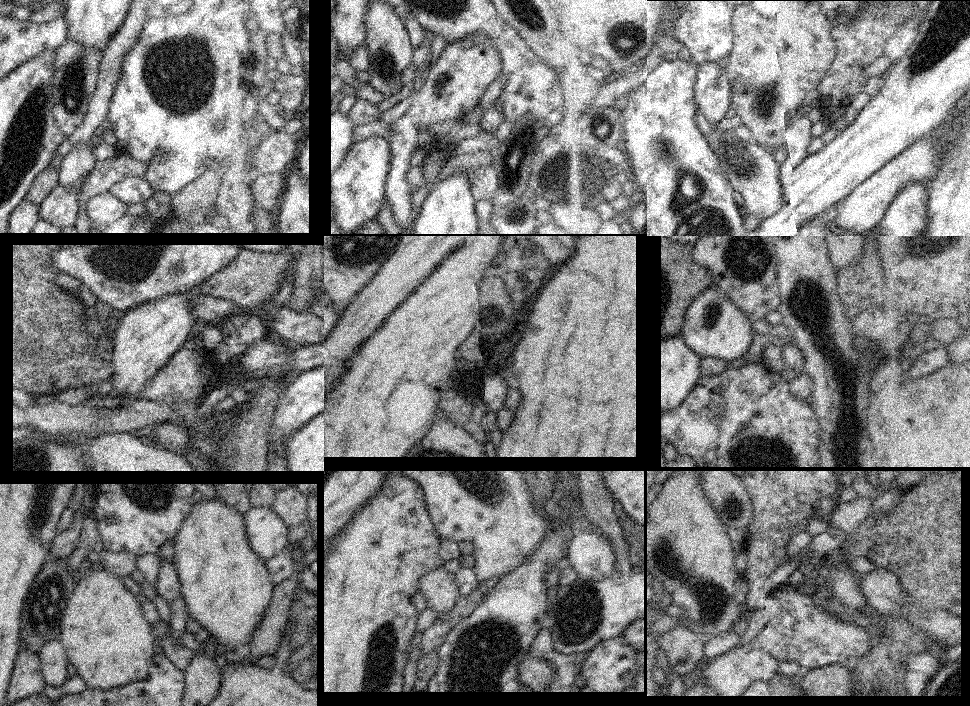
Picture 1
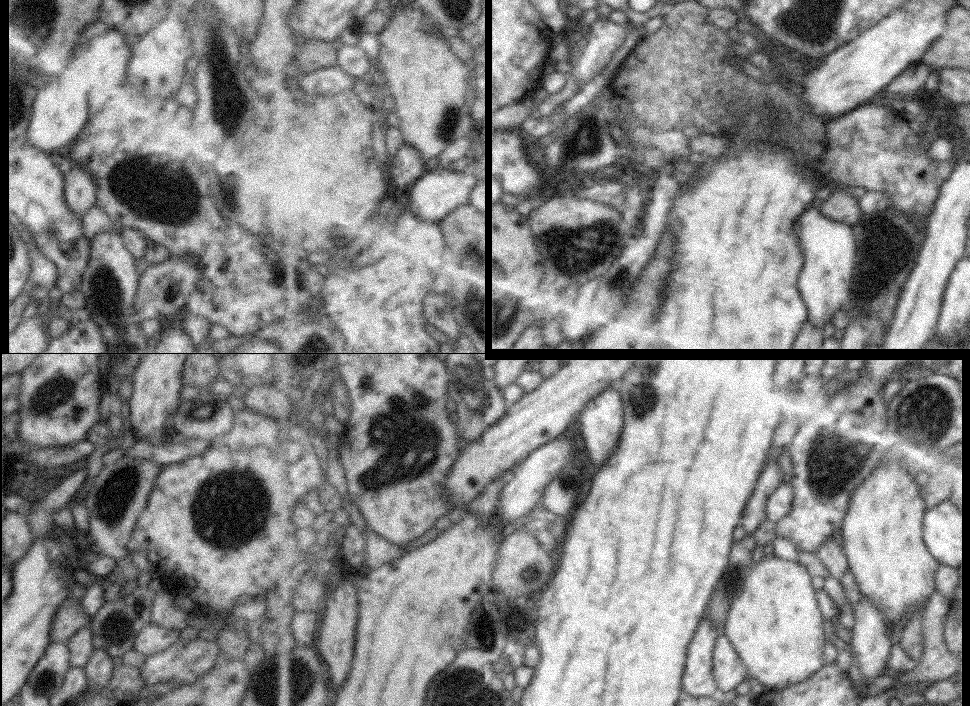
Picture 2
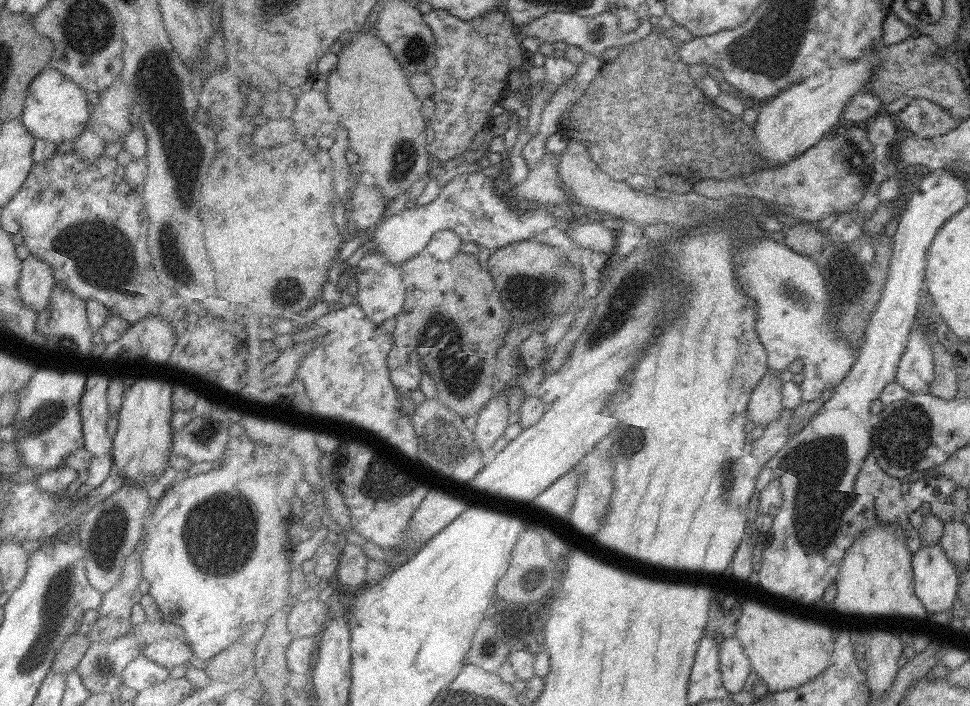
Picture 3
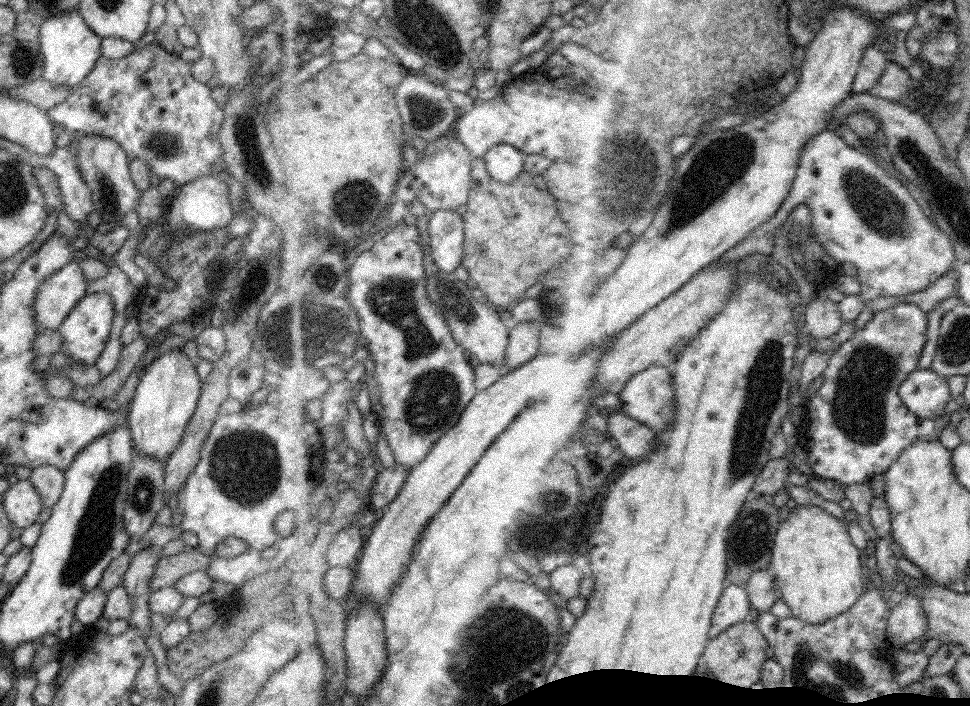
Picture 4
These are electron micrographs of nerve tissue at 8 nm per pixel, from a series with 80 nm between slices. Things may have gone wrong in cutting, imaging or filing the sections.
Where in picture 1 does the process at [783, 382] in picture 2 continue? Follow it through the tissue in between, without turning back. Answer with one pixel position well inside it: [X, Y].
[442, 591]

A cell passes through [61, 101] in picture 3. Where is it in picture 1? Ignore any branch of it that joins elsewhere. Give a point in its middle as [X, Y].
[712, 326]

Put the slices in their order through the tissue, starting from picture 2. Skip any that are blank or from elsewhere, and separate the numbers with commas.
2, 3, 1, 4

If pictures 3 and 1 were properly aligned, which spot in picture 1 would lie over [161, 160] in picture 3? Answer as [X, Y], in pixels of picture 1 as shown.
[824, 381]

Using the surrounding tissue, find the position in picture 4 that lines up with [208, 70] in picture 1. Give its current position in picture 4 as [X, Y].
[273, 463]

